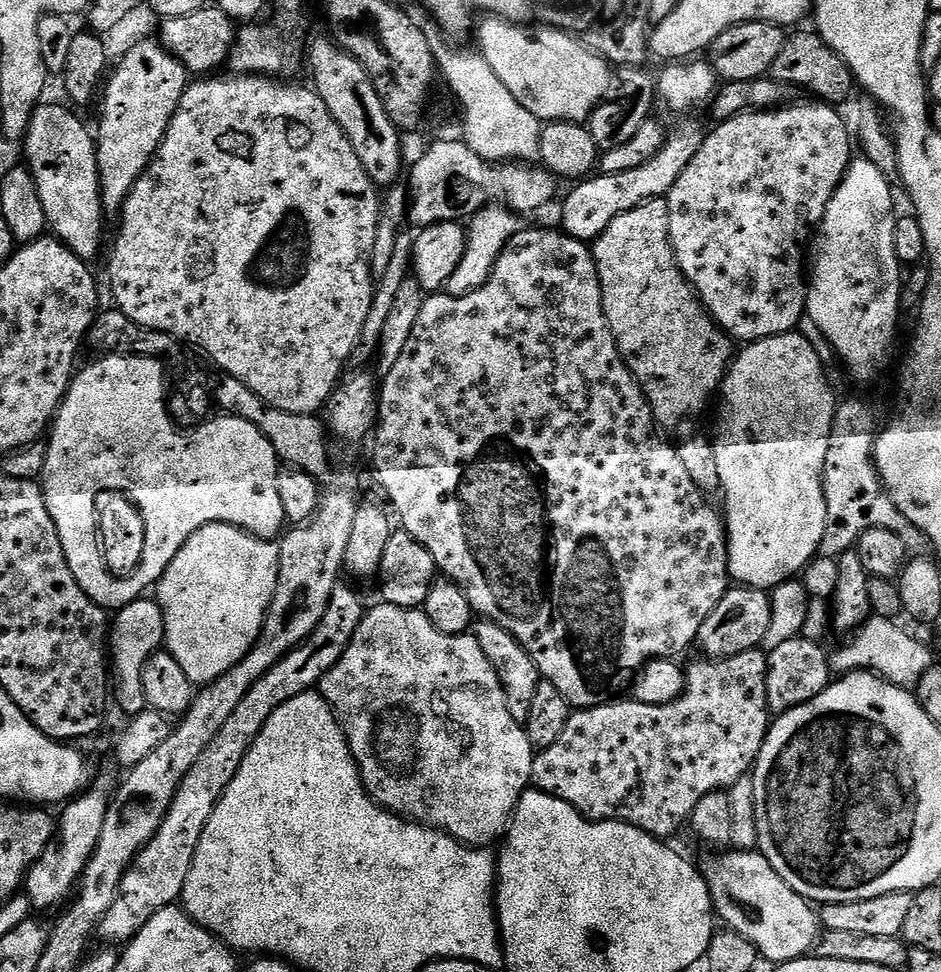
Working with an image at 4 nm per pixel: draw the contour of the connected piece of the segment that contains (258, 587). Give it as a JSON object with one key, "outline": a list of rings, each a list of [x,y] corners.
{"outline":[[[207,524],[186,541],[170,562],[166,574],[162,574],[154,596],[164,615],[163,643],[192,685],[212,684],[222,678],[256,645],[278,586],[279,549],[279,543],[259,540],[233,524]]]}

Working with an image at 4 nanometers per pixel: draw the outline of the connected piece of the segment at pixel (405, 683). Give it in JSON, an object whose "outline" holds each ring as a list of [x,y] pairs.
{"outline":[[[376,602],[373,608],[371,605],[365,611],[350,646],[346,646],[346,654],[342,654],[342,658],[338,658],[334,667],[320,679],[318,691],[332,708],[336,720],[344,730],[344,737],[348,740],[352,757],[360,771],[365,792],[381,808],[395,812],[397,816],[405,817],[409,821],[435,828],[438,832],[445,832],[447,836],[452,836],[470,848],[488,848],[496,839],[497,843],[507,833],[522,794],[529,791],[532,784],[534,750],[530,746],[530,738],[524,732],[523,723],[511,716],[502,682],[494,666],[490,666],[482,646],[478,646],[475,635],[442,634],[442,630],[438,630],[421,609]]]}

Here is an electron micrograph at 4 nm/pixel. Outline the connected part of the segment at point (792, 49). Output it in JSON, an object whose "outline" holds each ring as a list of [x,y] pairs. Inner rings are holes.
{"outline":[[[815,31],[796,32],[785,35],[782,51],[774,58],[771,79],[794,86],[801,93],[809,92],[809,97],[829,105],[837,106],[853,95],[854,77],[846,62]]]}

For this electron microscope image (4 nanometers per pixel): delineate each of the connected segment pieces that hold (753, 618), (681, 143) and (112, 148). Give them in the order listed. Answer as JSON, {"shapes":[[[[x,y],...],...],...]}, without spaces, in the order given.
{"shapes":[[[[743,586],[729,587],[728,593],[718,602],[716,609],[702,622],[702,630],[698,630],[696,644],[701,648],[705,657],[713,660],[729,660],[743,652],[757,651],[763,645],[766,638],[766,629],[770,626],[770,614],[772,613],[772,597],[763,588],[745,588]]],[[[684,124],[673,136],[671,133],[665,139],[664,149],[650,162],[646,162],[646,166],[638,166],[638,170],[626,170],[626,174],[596,174],[579,181],[560,208],[559,227],[576,240],[595,242],[604,233],[606,226],[618,218],[618,214],[626,214],[626,210],[634,210],[648,200],[667,197],[674,182],[678,182],[678,174],[682,174],[682,170],[690,166],[690,158],[698,154],[704,137],[705,133],[700,132],[698,125]]],[[[152,38],[142,41],[126,53],[111,69],[102,92],[104,105],[100,108],[100,136],[98,132],[95,137],[100,198],[105,213],[119,213],[130,190],[156,157],[156,151],[189,83],[188,69]]]]}

